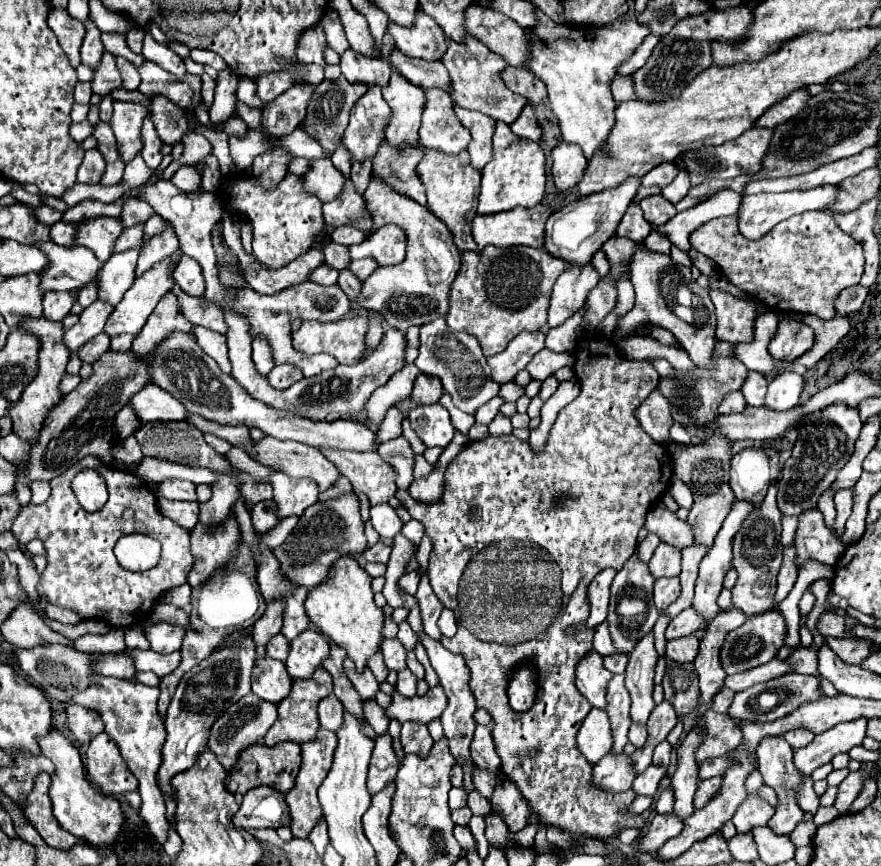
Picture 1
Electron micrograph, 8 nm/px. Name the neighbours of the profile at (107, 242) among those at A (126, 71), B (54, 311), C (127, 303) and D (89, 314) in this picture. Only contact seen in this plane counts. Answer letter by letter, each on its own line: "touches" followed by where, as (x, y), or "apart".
A: apart
B: apart
C: apart
D: apart

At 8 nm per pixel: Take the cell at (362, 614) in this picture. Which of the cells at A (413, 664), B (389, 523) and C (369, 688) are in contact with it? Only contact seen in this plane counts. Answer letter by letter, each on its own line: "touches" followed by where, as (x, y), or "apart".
A: apart
B: apart
C: touches (355, 665)

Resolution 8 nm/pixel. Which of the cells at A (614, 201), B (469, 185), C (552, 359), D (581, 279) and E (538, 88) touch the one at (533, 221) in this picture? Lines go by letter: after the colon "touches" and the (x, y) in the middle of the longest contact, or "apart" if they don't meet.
A: touches (544, 229)
B: touches (472, 232)
C: apart
D: apart
E: apart

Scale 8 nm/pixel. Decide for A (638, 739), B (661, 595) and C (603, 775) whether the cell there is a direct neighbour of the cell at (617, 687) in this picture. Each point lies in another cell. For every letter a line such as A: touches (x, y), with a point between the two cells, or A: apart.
A: touches (628, 731)
B: apart
C: touches (615, 754)

